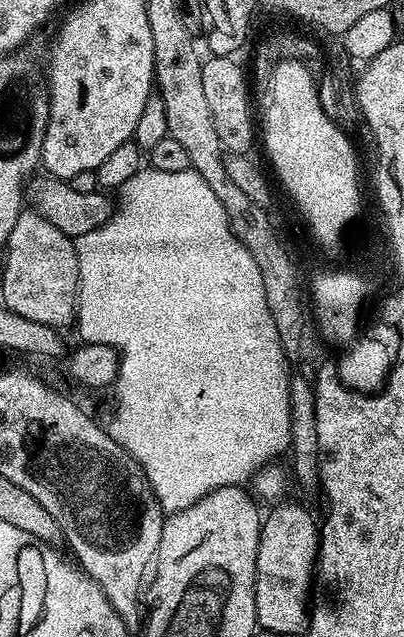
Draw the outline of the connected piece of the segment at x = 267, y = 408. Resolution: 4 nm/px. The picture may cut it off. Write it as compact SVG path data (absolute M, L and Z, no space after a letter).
M141 169L126 185L118 189L118 210L107 223L85 235L75 236L76 256L80 270L80 293L78 296L78 328L84 343L110 345L120 353L120 368L114 384L116 408L106 422L108 436L127 455L136 460L144 470L152 492L165 512L175 513L190 509L206 493L219 487L244 485L255 476L261 467L271 464L275 455L280 455L292 446L290 433L290 378L289 360L285 358L278 337L278 330L267 308L266 292L262 276L254 257L240 243L228 223L228 215L210 186L193 169L182 173L162 173Z

